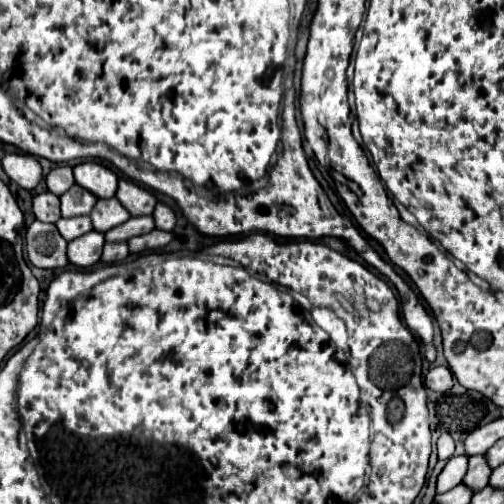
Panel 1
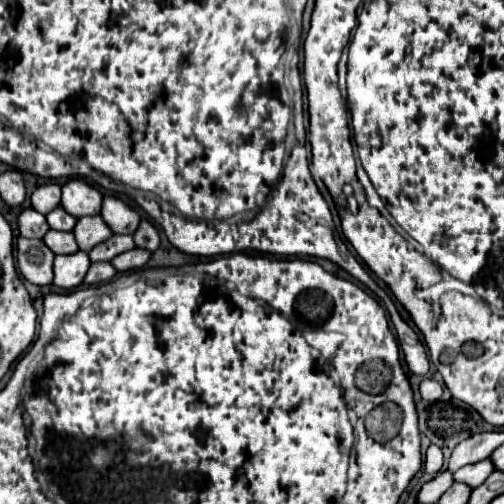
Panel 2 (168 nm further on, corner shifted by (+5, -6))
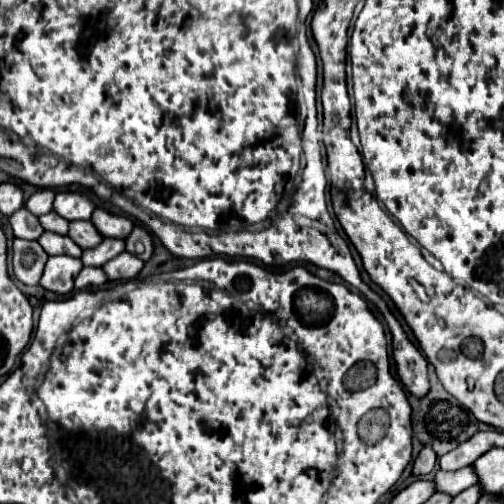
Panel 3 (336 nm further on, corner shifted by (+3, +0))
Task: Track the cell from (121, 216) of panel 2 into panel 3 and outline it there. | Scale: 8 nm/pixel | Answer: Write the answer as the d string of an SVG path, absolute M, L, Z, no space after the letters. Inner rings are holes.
M96 209L92 213L92 225L96 227L96 231L102 235L102 237L108 237L108 239L126 239L134 227L132 219L130 217L124 217L124 215L112 215L104 209Z

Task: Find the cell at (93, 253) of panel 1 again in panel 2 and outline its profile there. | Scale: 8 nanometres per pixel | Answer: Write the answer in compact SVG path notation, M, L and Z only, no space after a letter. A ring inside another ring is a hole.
M76 251L74 255L56 255L54 285L62 289L74 289L82 285L88 267L90 267L90 257L86 251Z

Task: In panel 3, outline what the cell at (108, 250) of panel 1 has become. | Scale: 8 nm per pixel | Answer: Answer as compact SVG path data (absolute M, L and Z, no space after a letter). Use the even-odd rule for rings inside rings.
M84 267L78 277L76 277L76 283L74 287L80 291L80 289L92 289L92 287L100 287L106 283L106 277L104 277L104 271L102 269L96 269L96 267Z

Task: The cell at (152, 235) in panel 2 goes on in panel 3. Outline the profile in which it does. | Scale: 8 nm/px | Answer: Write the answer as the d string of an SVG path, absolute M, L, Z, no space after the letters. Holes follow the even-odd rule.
M136 225L134 231L126 239L126 251L140 257L142 261L148 261L150 255L152 255L152 237L150 237L150 233L144 227Z

